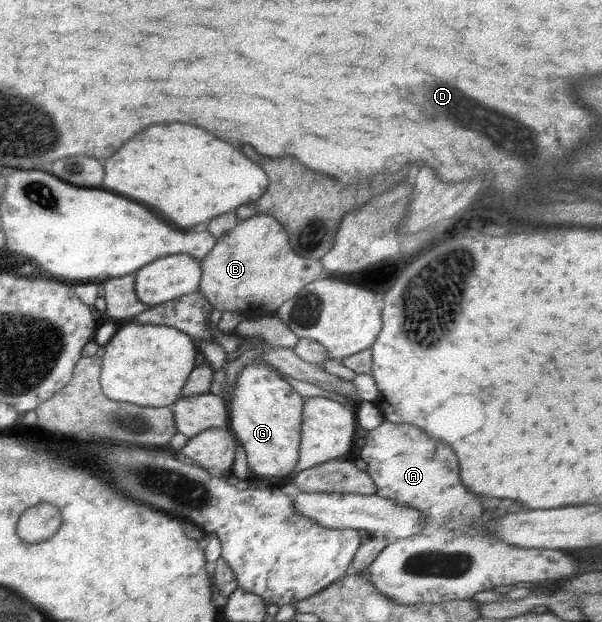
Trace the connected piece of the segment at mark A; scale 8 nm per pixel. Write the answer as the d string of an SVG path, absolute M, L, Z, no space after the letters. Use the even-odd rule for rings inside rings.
M384 420L377 428L367 432L366 442L360 450L360 458L367 463L367 474L377 487L376 494L416 508L424 516L426 524L418 533L405 540L396 539L386 546L362 573L366 580L397 604L420 604L472 600L483 590L517 582L554 582L560 578L570 579L579 574L581 563L565 552L565 549L523 548L510 545L479 530L478 520L485 513L481 496L467 490L459 480L459 466L453 450L443 442L437 442L418 426Z

